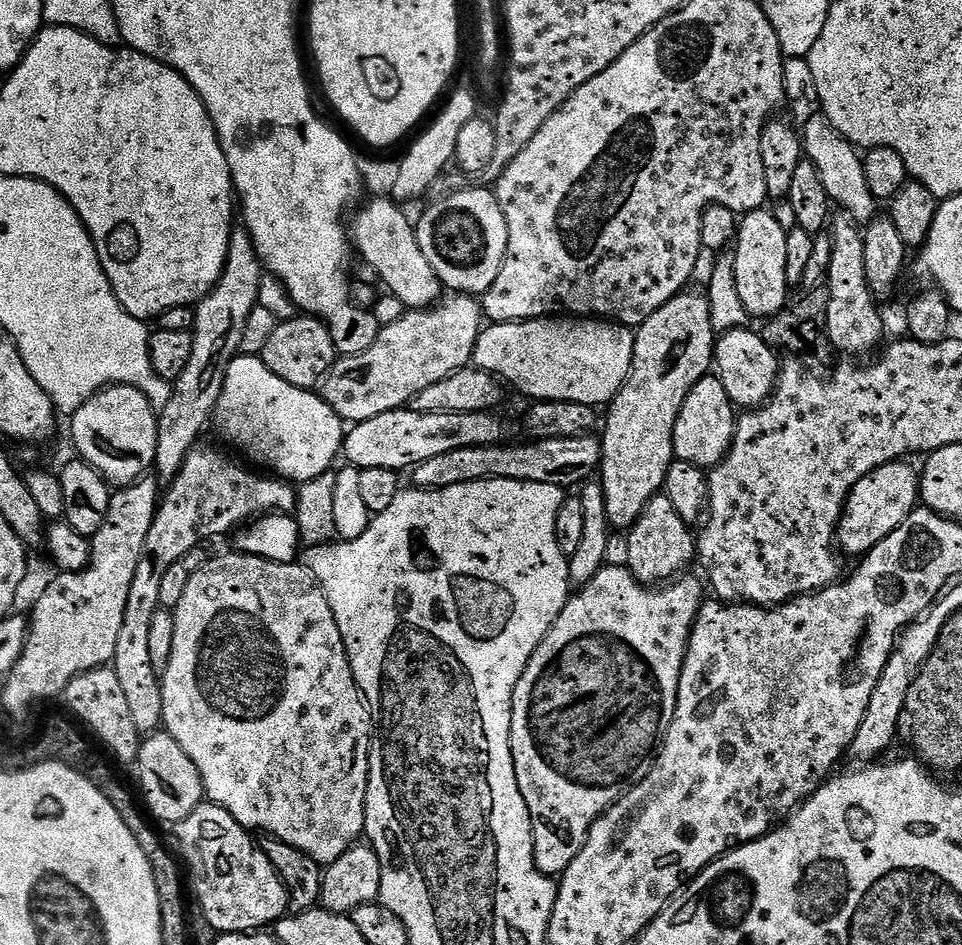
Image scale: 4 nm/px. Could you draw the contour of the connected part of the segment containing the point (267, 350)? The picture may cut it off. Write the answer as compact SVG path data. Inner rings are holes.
M296 314L293 320L281 319L277 323L270 338L266 338L259 357L266 366L270 366L270 370L274 370L274 374L278 374L278 378L282 378L282 382L312 390L336 364L338 353L334 338L330 338L330 330L323 320L307 314Z

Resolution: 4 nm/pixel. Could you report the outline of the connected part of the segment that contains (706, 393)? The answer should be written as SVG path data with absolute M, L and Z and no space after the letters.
M715 374L702 377L694 386L694 390L690 390L686 402L682 402L682 410L676 419L674 426L675 459L685 460L705 470L715 468L732 448L737 419L737 409L732 399L726 394L726 386L722 386L720 377Z

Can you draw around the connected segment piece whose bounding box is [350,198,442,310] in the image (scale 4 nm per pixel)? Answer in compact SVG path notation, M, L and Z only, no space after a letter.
M391 198L372 200L356 217L350 220L350 240L355 251L362 255L363 263L374 266L380 275L380 284L391 295L404 303L405 309L419 310L433 307L441 299L442 285L438 274L434 274L434 266L426 262L426 254L422 254L422 246L418 246L418 238L413 221L403 212L401 205Z

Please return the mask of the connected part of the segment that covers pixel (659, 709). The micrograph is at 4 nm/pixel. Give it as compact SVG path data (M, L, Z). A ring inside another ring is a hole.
M605 566L589 584L583 585L580 592L571 597L568 605L558 614L556 624L546 634L546 638L538 646L536 653L530 658L522 678L512 695L512 757L516 767L518 786L522 790L522 798L526 798L526 806L532 819L532 837L534 838L534 862L536 869L543 876L560 878L574 858L584 851L590 840L590 833L597 818L603 814L617 799L629 789L635 787L640 780L646 778L649 769L645 767L653 759L662 736L662 726L674 722L674 710L678 706L678 686L684 665L684 657L688 655L688 637L692 635L692 627L696 625L696 616L700 613L700 605L706 599L706 588L701 577L681 575L671 581L670 586L649 586L641 584L626 566L611 568Z

